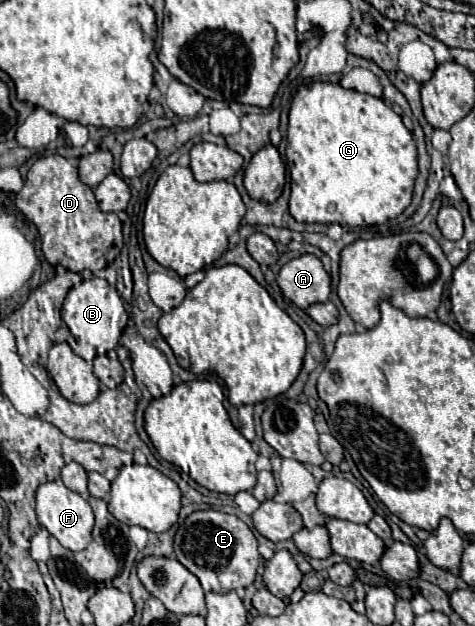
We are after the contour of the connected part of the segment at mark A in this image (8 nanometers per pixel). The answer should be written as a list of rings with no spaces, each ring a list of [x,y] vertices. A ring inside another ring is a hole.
[[[301,255],[285,263],[277,275],[277,285],[301,309],[317,301],[325,303],[331,293],[331,277],[315,255]]]

